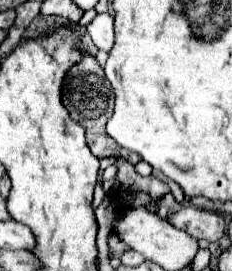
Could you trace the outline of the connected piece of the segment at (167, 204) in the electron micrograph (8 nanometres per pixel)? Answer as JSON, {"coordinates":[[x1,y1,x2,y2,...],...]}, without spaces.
{"coordinates":[[166,193,166,195,156,203,156,213,158,213,160,217,164,217,164,219,166,219,166,215,168,215,170,211,178,211,180,207,182,207,182,205,174,201,172,193]]}

